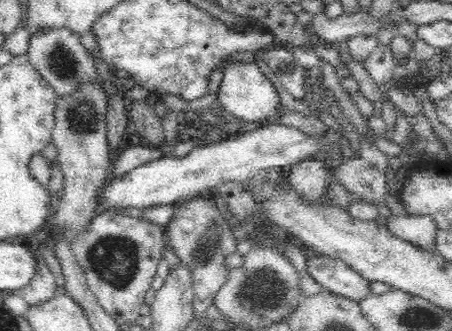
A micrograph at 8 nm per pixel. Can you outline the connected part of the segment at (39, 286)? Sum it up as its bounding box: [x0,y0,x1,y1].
[16,255,59,305]

